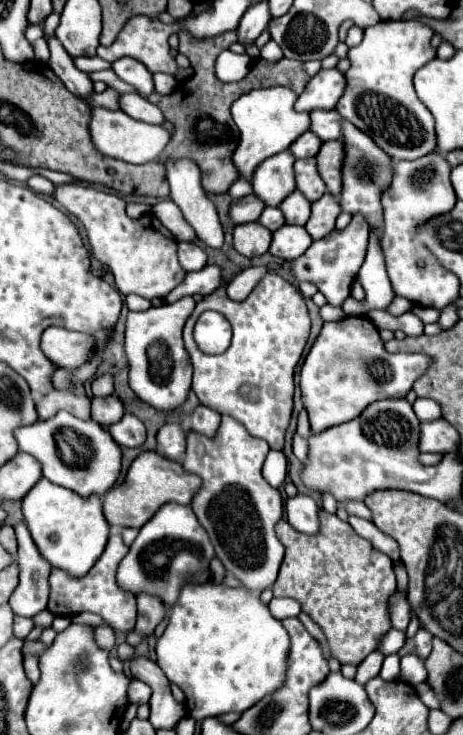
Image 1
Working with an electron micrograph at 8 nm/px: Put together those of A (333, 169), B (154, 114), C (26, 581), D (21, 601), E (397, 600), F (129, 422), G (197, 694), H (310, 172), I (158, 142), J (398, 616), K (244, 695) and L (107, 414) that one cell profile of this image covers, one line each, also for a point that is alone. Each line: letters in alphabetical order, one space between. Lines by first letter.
A
B
C D
E J
F
G K
H
I
L

